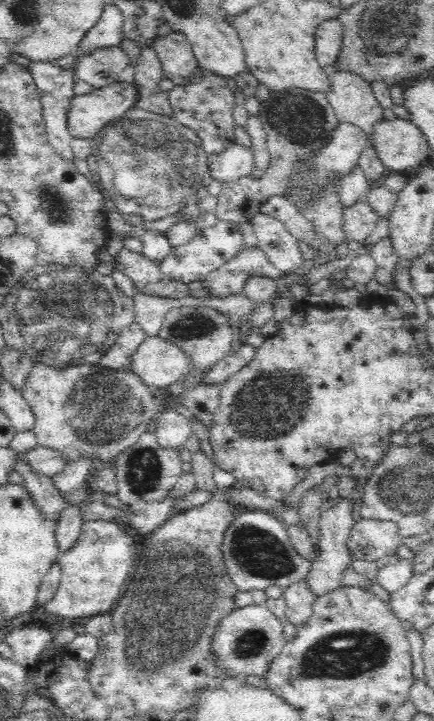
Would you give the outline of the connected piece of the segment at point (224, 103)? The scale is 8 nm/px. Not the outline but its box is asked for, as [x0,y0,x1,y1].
[168,68,235,153]

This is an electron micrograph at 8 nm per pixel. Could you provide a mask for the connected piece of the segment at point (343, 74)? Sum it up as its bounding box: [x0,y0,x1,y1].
[327,71,384,136]

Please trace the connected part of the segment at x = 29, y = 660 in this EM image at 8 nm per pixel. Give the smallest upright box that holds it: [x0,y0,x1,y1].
[4,628,53,670]

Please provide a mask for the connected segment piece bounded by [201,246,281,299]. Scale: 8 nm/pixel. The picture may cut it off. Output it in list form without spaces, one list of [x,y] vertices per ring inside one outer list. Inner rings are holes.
[[[248,246],[240,250],[236,258],[226,261],[216,270],[204,274],[202,286],[210,292],[210,297],[225,299],[242,295],[250,277],[256,275],[269,276],[278,280],[281,270],[268,258],[258,246]]]

